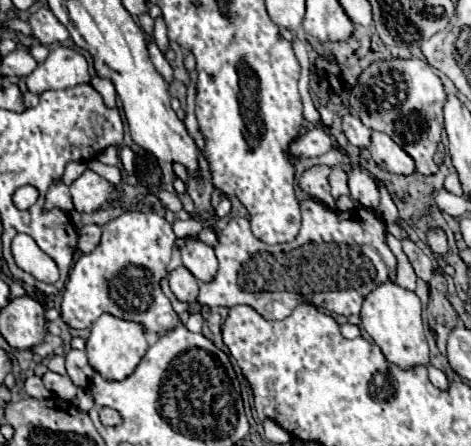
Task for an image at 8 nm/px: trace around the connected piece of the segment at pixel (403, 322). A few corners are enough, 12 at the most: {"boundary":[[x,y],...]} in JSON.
{"boundary":[[393,280],[365,298],[359,320],[401,368],[429,364],[421,302]]}

